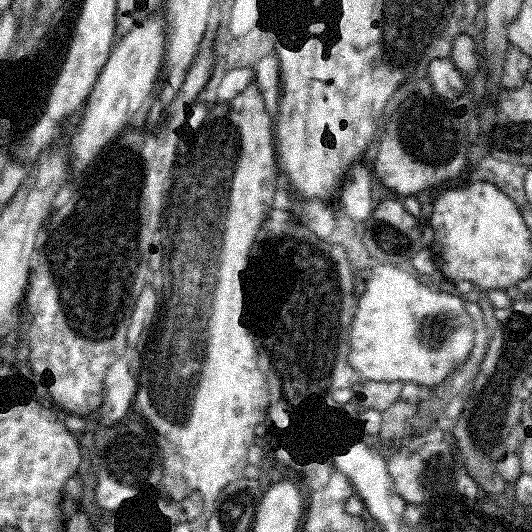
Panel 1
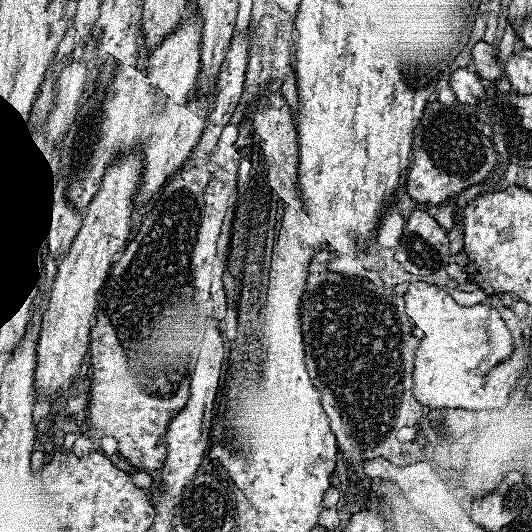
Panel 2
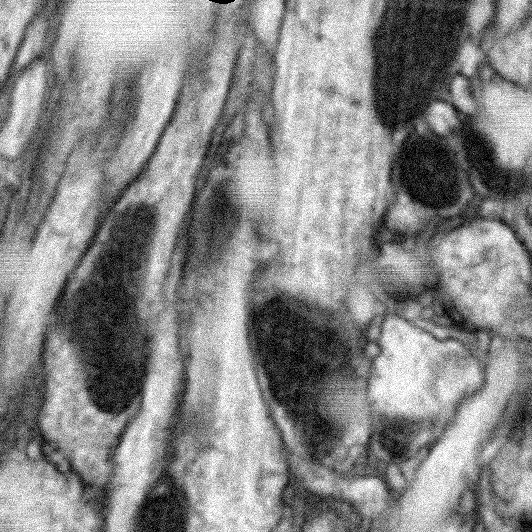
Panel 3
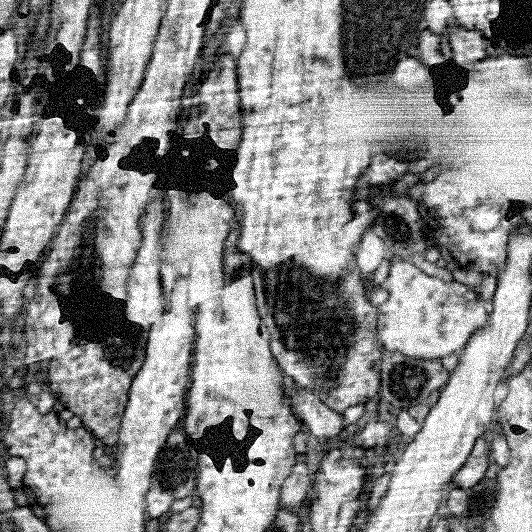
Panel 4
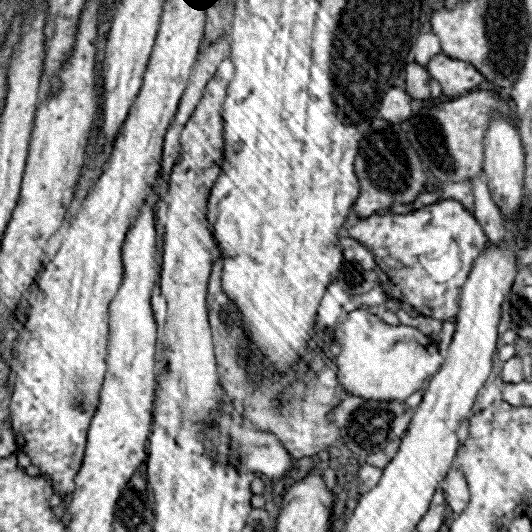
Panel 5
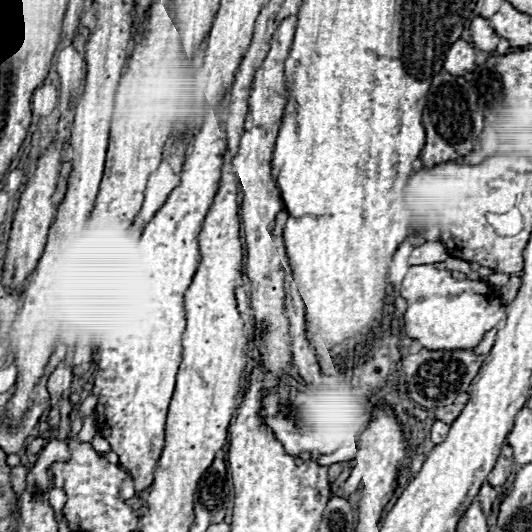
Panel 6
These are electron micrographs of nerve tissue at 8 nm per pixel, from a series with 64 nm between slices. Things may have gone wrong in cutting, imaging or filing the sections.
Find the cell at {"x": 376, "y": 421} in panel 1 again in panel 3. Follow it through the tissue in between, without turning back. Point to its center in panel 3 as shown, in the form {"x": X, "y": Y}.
{"x": 395, "y": 479}

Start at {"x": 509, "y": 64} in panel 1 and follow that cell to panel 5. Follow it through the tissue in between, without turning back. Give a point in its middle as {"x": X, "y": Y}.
{"x": 457, "y": 77}

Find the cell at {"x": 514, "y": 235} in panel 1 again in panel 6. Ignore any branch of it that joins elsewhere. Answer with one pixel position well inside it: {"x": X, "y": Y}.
{"x": 507, "y": 187}

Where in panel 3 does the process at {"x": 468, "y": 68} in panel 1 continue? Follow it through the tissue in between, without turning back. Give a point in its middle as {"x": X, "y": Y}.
{"x": 460, "y": 89}

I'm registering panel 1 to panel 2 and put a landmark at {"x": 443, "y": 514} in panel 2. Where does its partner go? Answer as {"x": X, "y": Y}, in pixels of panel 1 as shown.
{"x": 368, "y": 480}

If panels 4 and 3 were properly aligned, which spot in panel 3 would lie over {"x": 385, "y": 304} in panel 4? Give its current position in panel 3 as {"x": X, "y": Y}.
{"x": 378, "y": 359}

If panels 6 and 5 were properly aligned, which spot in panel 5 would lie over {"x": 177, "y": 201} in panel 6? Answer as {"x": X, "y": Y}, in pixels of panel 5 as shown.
{"x": 97, "y": 213}

